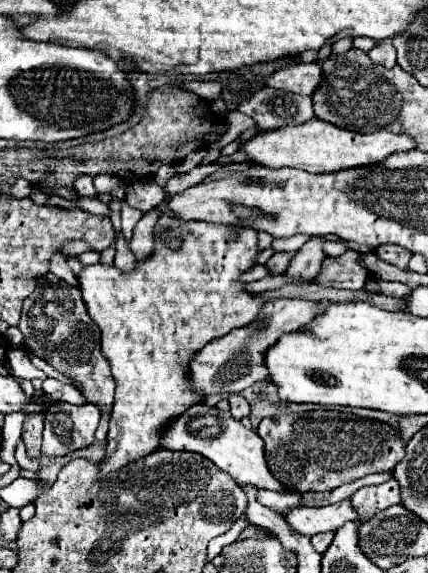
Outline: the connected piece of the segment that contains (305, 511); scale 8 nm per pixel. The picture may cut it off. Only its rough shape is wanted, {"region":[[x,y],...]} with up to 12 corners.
{"region":[[350,499],[326,507],[298,507],[284,519],[312,537],[358,521]]}

